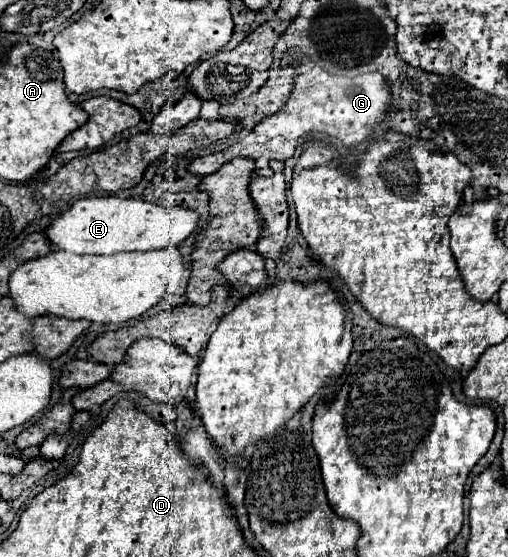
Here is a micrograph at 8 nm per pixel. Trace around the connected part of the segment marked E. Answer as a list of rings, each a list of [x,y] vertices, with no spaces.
[[[88,196],[76,200],[64,214],[44,230],[48,242],[72,254],[116,254],[134,250],[158,250],[180,246],[198,226],[198,214],[192,208],[164,208],[134,198]]]

